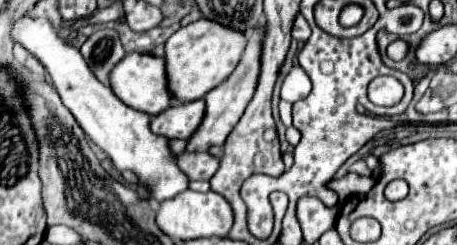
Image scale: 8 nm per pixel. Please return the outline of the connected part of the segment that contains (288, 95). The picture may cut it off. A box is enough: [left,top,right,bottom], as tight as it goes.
[282,67,310,103]

